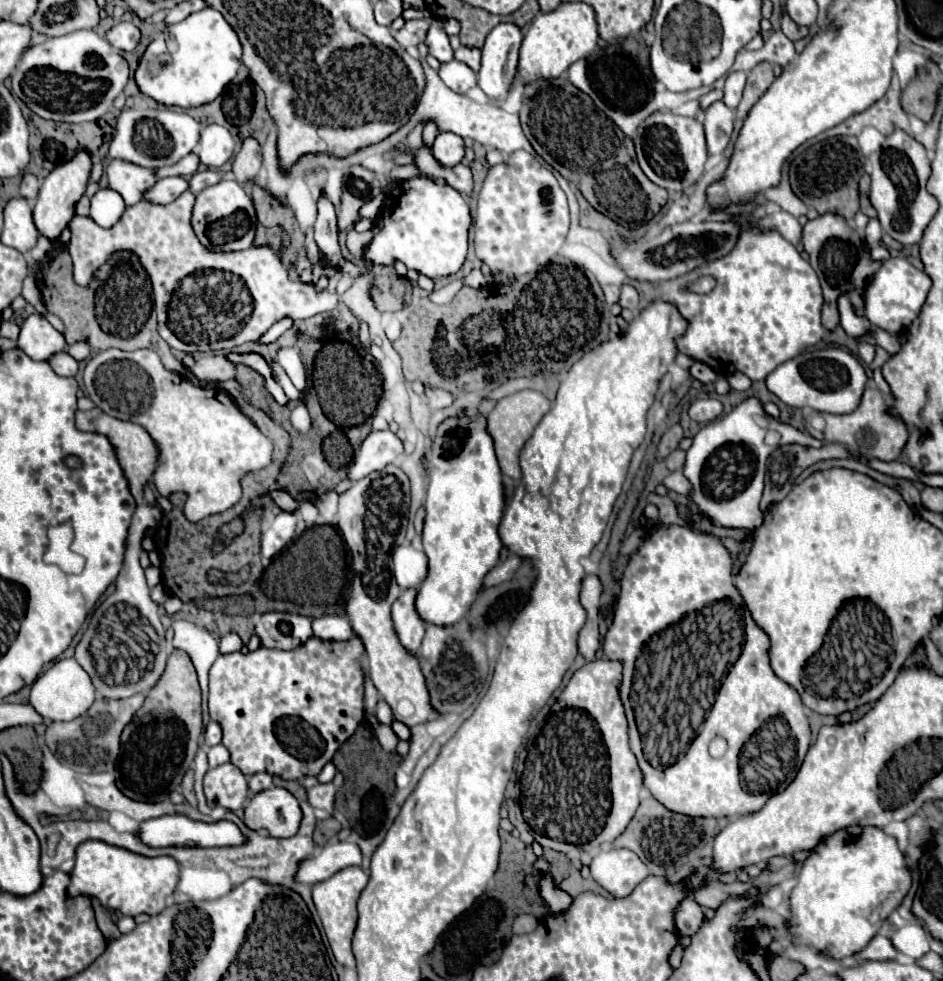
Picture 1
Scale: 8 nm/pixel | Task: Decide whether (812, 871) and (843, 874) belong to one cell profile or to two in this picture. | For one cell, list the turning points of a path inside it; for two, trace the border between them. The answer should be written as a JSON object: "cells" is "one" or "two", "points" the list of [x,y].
{"cells":"one","points":[[826,876]]}

